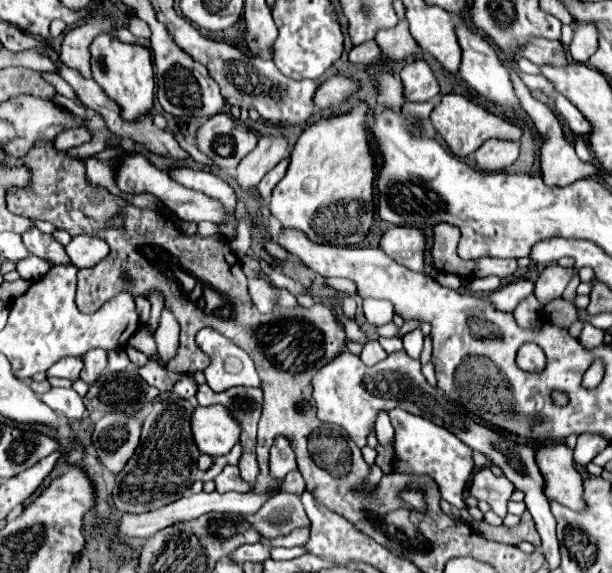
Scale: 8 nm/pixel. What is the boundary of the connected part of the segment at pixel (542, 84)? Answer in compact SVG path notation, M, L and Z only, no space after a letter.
M515 69L521 80L530 90L540 90L547 96L554 96L556 91L552 83L550 83L543 75L529 75L522 73L520 69Z

